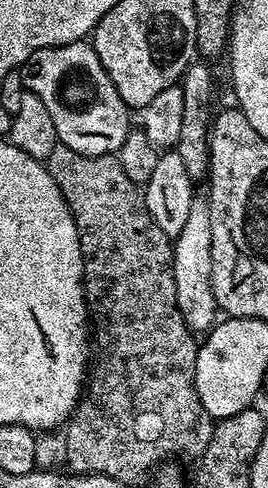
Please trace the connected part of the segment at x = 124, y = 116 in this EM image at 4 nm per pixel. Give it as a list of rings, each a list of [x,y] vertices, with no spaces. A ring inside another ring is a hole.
[[[81,40],[62,45],[59,49],[37,49],[22,64],[20,72],[27,90],[35,93],[44,107],[48,107],[48,115],[52,115],[52,123],[61,144],[72,147],[72,151],[80,151],[80,155],[108,157],[117,154],[118,148],[131,131],[132,113],[124,99],[120,99],[120,91],[116,91],[108,71],[104,71],[104,63],[100,63],[93,44]]]

